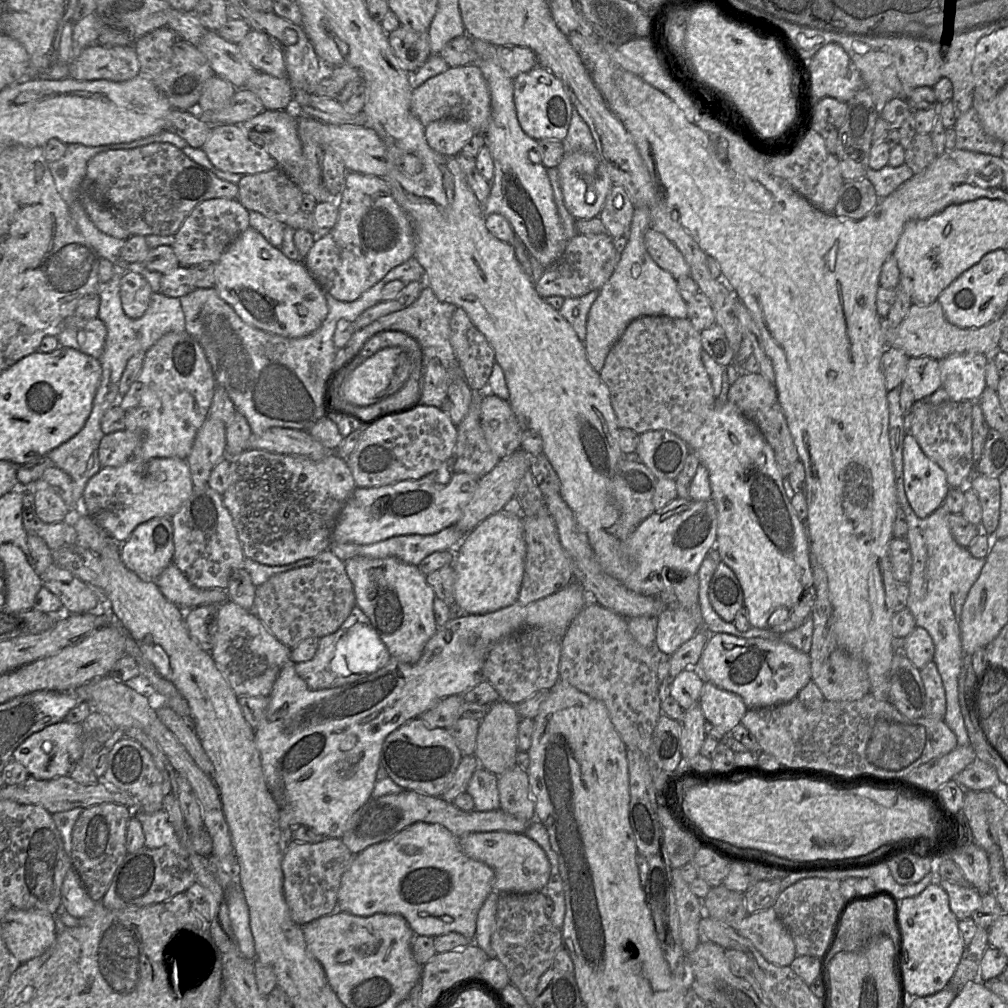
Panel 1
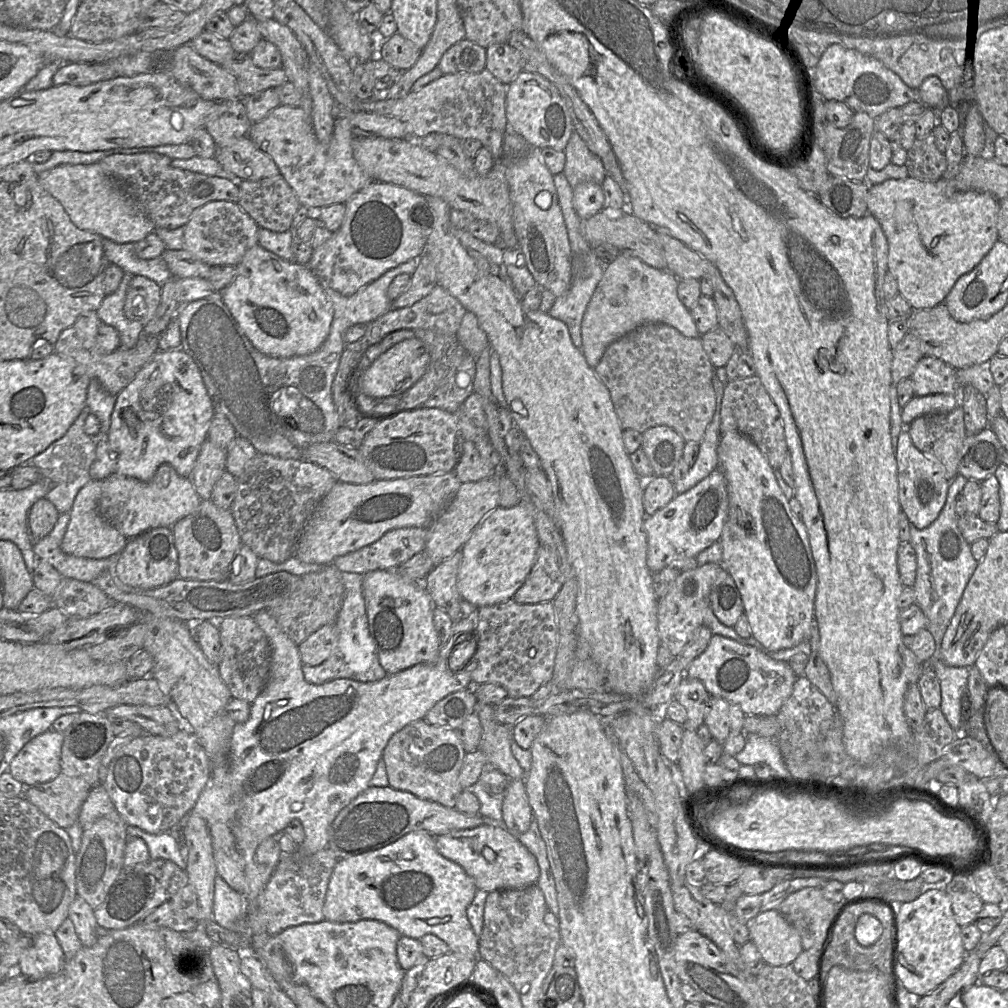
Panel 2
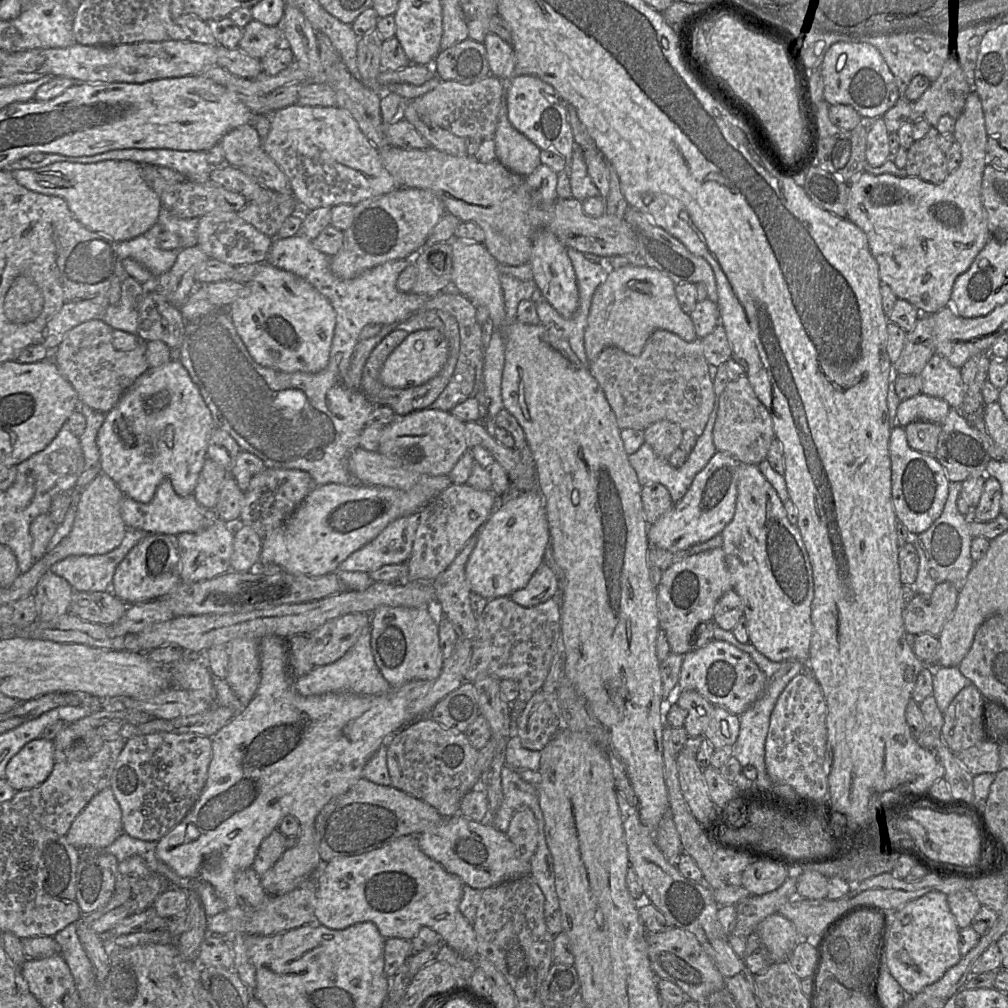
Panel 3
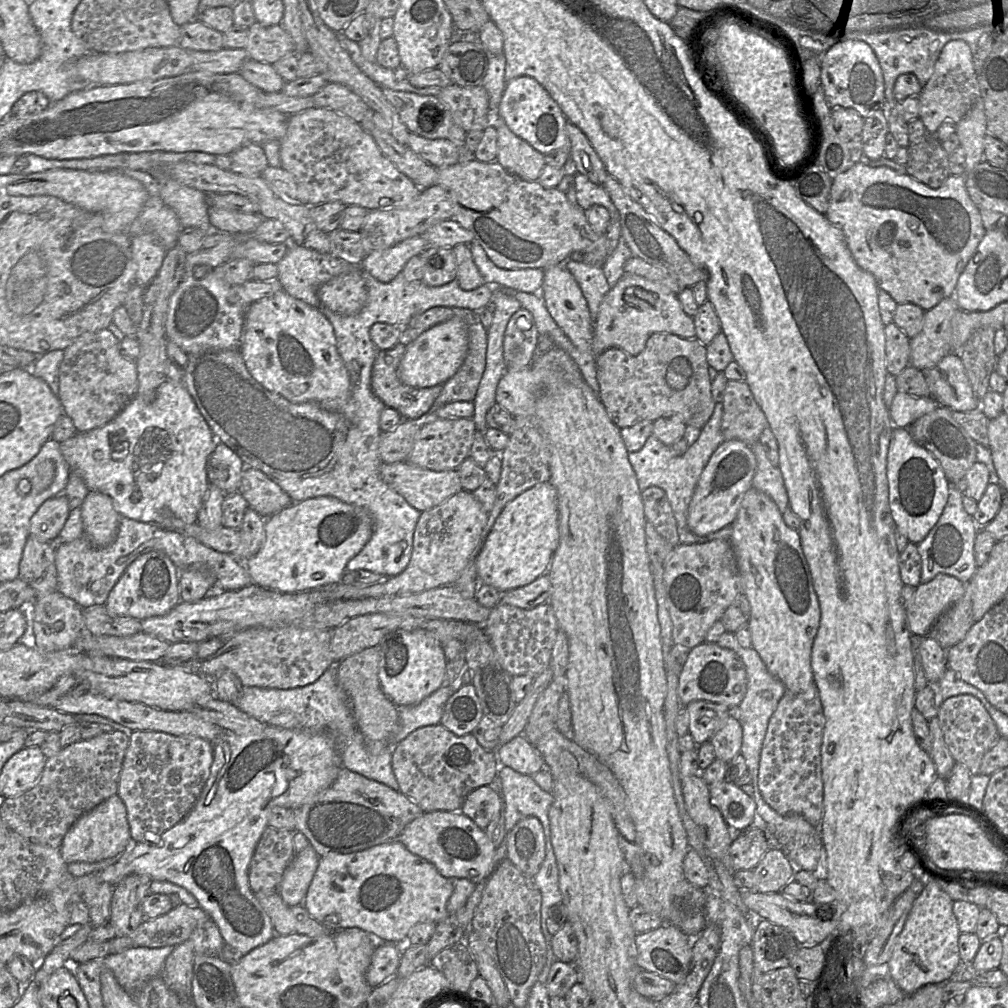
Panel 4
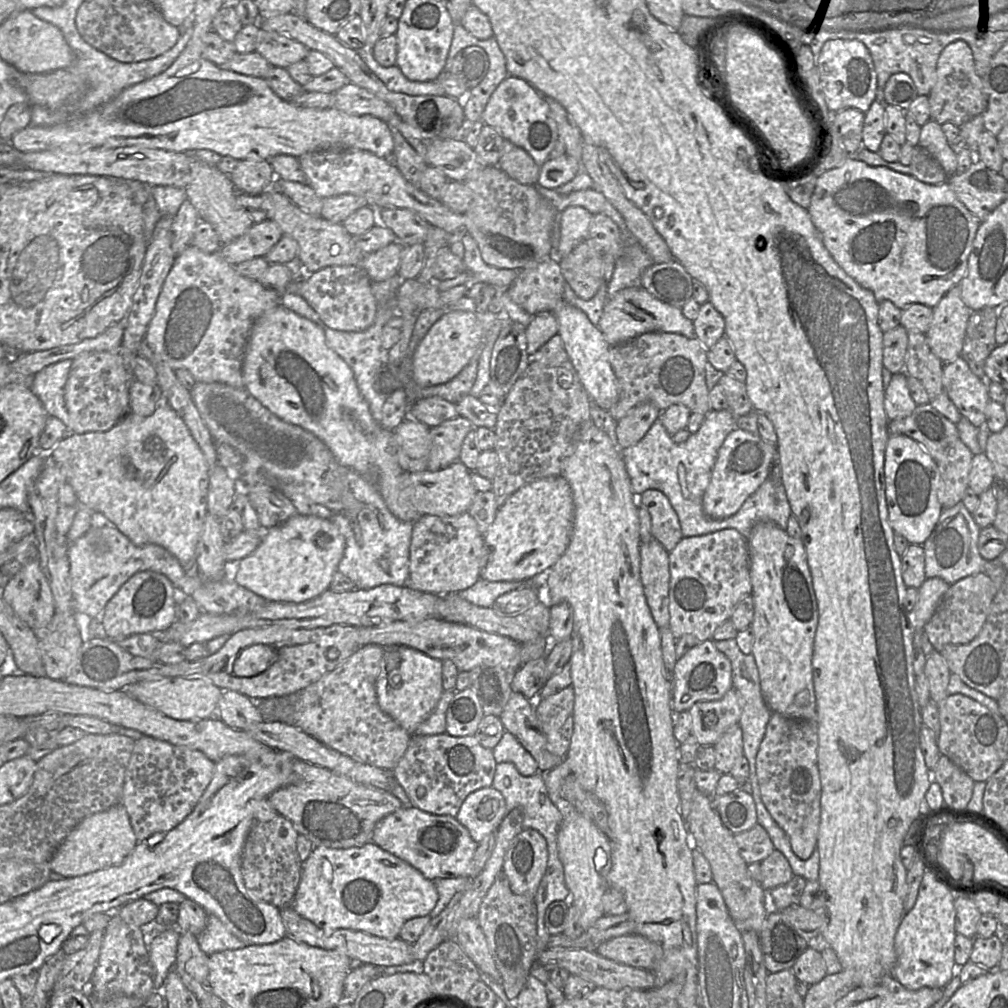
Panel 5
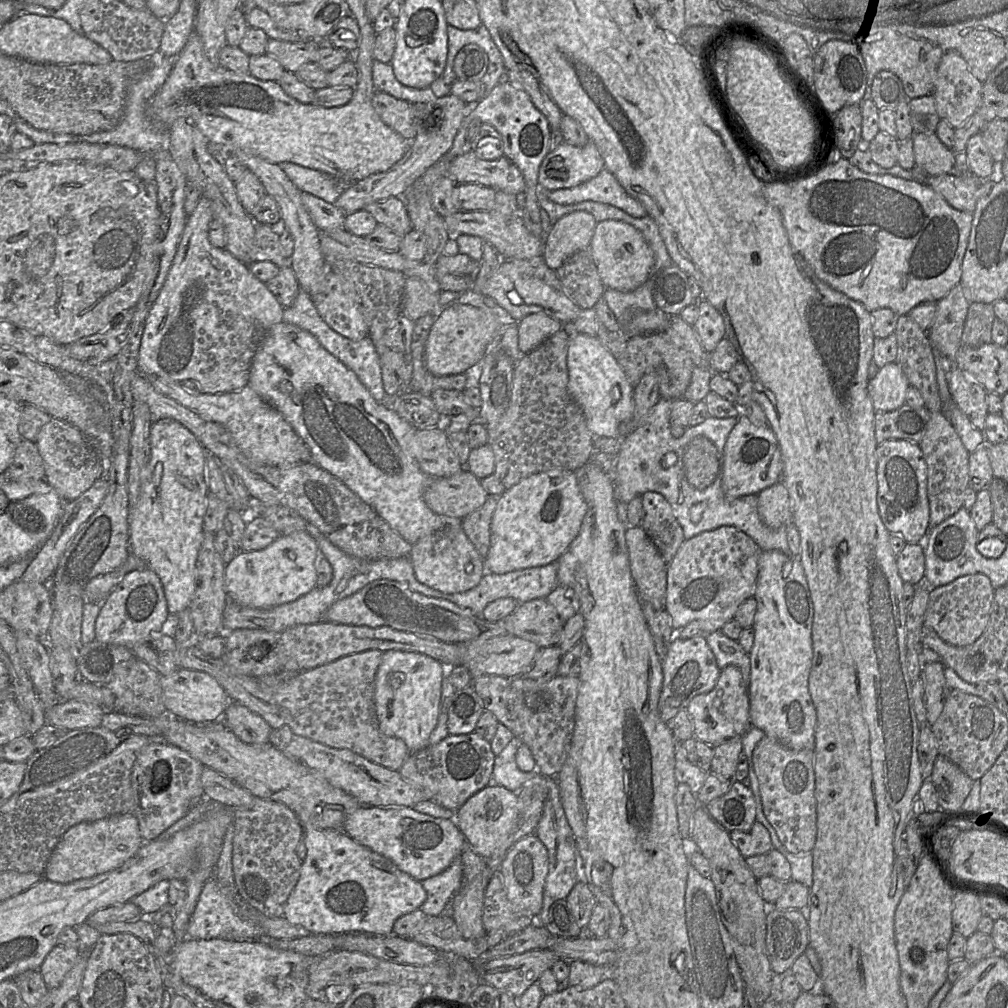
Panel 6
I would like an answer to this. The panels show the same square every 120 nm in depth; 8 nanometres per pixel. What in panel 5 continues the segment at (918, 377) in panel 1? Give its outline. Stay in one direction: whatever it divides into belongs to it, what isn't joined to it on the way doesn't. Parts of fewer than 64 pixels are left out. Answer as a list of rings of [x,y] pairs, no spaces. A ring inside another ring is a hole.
[[[961,356],[944,363],[943,385],[962,417],[975,427],[986,424],[988,383],[975,375]]]

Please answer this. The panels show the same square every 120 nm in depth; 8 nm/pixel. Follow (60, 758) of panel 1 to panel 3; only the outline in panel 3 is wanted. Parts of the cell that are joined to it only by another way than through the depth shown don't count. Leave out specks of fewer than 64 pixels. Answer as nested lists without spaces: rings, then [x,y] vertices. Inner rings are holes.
[[[34,739],[11,758],[4,778],[16,791],[35,788],[50,776],[54,765],[53,740]]]

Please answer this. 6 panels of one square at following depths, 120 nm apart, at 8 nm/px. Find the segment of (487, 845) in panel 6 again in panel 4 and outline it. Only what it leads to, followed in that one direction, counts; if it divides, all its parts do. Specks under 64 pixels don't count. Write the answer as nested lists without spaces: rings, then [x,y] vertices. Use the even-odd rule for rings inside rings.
[[[488,785],[471,791],[460,809],[462,814],[470,818],[482,830],[486,829],[500,810],[504,811],[502,797]]]

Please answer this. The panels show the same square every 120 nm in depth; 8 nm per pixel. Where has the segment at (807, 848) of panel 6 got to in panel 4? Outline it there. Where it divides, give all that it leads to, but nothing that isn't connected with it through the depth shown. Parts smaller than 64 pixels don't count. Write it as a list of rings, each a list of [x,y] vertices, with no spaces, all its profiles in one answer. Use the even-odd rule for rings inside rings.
[[[813,682],[801,693],[785,692],[768,723],[760,755],[758,785],[765,802],[780,815],[801,815],[812,826],[819,826],[823,816],[824,786],[821,747],[825,717],[819,691]]]

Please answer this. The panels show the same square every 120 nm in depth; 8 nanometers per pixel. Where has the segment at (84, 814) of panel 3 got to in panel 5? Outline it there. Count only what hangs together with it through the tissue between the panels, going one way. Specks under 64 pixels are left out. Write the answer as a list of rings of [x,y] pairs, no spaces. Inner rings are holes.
[[[122,803],[117,804],[105,811],[92,814],[81,820],[67,835],[64,841],[58,846],[49,866],[54,874],[65,878],[85,875],[97,870],[106,869],[122,863],[126,857],[134,850],[138,843],[130,817]]]

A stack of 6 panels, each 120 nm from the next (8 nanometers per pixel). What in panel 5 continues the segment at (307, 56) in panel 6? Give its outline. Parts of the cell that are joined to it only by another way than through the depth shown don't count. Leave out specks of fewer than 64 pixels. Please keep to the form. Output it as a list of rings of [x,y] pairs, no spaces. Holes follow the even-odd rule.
[[[259,27],[255,52],[266,59],[272,67],[287,68],[303,61],[309,49],[275,31],[267,31]]]

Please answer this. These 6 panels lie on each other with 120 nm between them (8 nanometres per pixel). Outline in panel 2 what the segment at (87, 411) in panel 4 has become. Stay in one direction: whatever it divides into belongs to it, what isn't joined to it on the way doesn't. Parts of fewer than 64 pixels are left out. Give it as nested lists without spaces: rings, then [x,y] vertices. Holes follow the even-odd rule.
[[[97,311],[83,313],[69,328],[65,329],[54,344],[54,352],[62,357],[72,358],[82,366],[90,379],[97,379],[101,386],[110,394],[117,396],[127,387],[144,367],[144,365],[158,352],[159,336],[142,336],[133,348],[116,350],[111,353],[101,353],[97,345],[98,328],[102,321]]]

